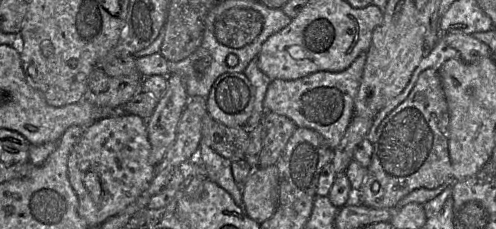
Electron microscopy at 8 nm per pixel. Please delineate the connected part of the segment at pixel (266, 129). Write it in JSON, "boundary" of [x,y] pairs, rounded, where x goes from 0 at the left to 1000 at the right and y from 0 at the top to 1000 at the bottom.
{"boundary":[[[552,489],[532,498],[524,537],[530,559],[520,734],[534,734],[558,712],[599,550],[577,507]]]}

